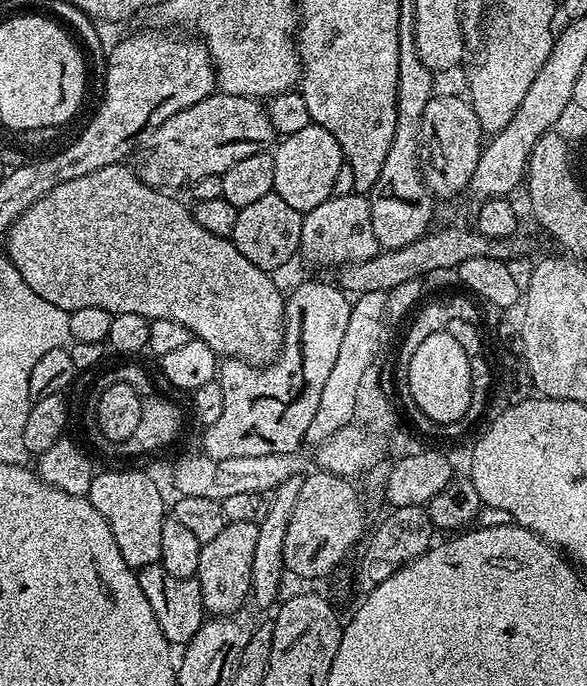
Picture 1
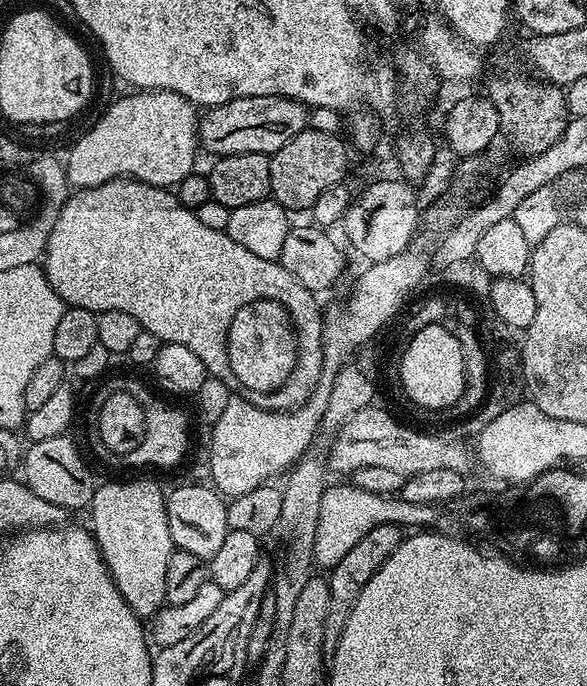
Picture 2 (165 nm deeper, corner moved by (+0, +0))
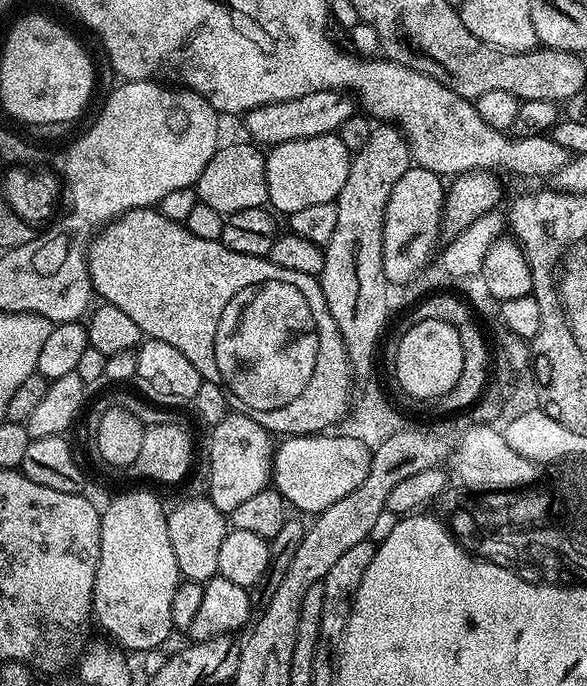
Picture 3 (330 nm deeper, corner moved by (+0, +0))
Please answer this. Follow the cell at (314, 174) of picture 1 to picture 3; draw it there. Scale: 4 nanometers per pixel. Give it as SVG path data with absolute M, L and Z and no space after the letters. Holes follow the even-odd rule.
M339 134L298 138L275 145L267 153L264 162L268 204L277 213L291 214L305 206L318 206L321 202L335 201L346 183L347 175L350 174L352 158L353 153L346 150Z

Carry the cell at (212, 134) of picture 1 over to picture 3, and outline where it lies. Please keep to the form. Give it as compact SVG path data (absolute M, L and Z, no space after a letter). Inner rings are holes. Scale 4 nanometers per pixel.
M331 88L318 90L314 94L302 94L302 98L294 98L286 102L274 102L261 108L250 110L243 117L248 132L257 145L275 146L282 142L290 142L298 138L314 138L339 133L342 122L346 122L357 111L358 104L351 100L344 90Z

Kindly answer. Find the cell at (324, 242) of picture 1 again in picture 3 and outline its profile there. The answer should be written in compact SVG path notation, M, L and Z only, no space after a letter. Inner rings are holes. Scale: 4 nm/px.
M411 166L405 172L405 174L398 180L394 185L393 193L390 194L389 204L386 206L385 212L385 222L384 222L384 245L382 246L382 254L384 255L384 268L385 268L385 278L389 285L396 286L396 284L408 284L428 263L432 260L432 255L434 257L437 255L438 246L436 248L436 243L440 240L440 228L442 232L442 221L445 219L444 214L444 193L446 191L445 181L438 174L434 174L430 170L421 168L419 166Z

